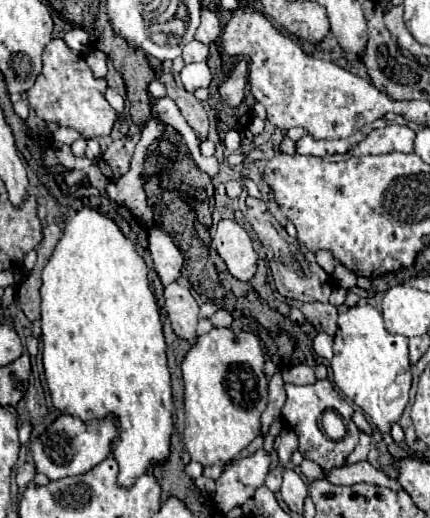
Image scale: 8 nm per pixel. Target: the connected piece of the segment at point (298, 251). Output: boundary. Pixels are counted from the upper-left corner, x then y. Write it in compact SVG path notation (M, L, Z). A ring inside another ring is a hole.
M247 196L245 204L247 204L247 216L245 218L249 220L249 224L253 226L255 234L259 236L259 240L263 244L263 250L265 250L267 260L271 264L271 270L275 272L275 278L277 278L273 281L277 291L282 296L299 300L299 302L327 302L329 294L331 294L331 278L315 262L315 254L309 252L307 248L303 248L301 244L297 246L295 242L291 242L285 228L275 222L271 212L267 210L267 204L261 198Z

